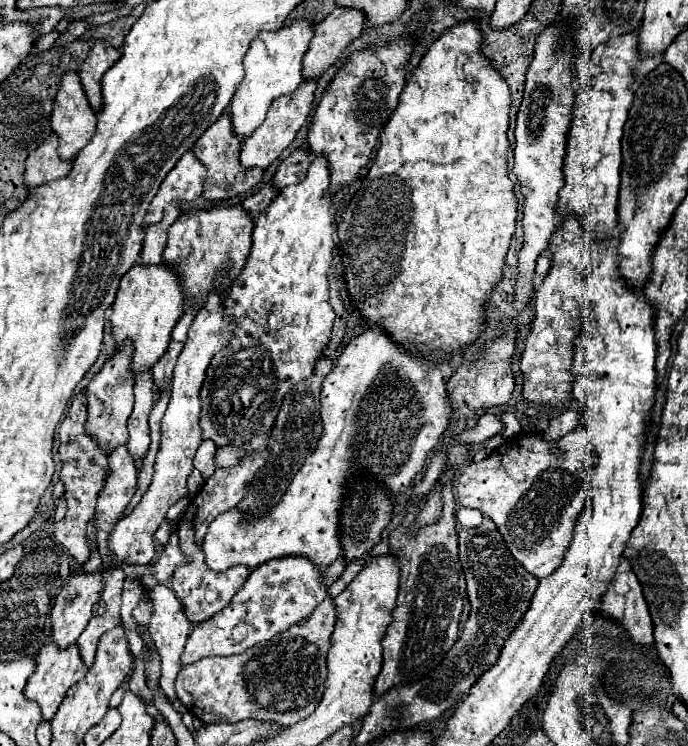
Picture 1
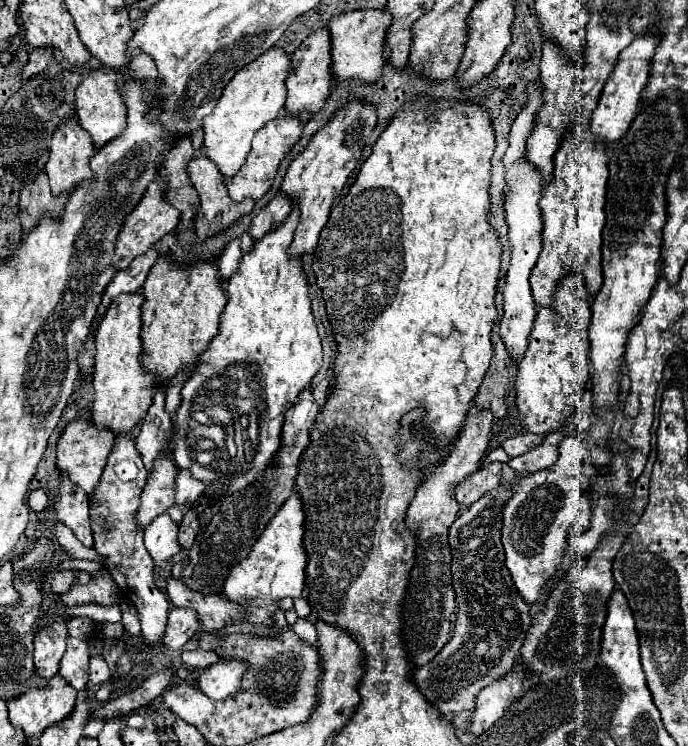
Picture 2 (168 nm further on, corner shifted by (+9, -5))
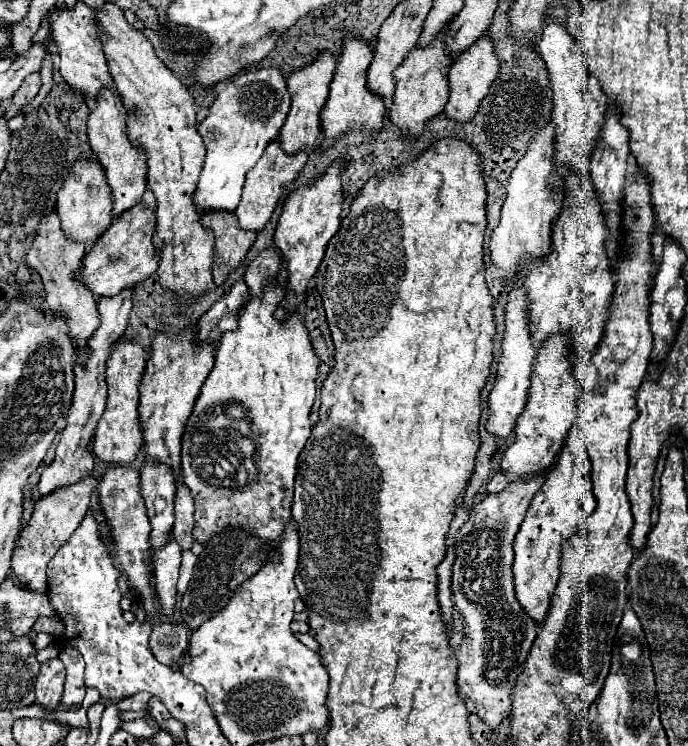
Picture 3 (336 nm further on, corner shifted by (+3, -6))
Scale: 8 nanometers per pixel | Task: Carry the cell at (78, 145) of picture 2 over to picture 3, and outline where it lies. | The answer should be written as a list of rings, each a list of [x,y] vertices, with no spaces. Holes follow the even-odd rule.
[[[88,159],[88,161],[76,161],[72,167],[72,173],[64,181],[64,187],[58,193],[58,209],[56,209],[64,233],[68,239],[76,239],[78,243],[96,243],[104,231],[112,225],[112,195],[110,187],[104,177],[104,169]]]

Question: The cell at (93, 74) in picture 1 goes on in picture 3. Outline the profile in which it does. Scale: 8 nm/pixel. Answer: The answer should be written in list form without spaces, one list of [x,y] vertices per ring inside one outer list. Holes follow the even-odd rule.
[[[110,89],[100,91],[100,97],[96,99],[96,105],[88,117],[88,139],[94,159],[102,165],[106,183],[112,189],[114,197],[112,215],[114,219],[118,219],[124,211],[140,203],[142,193],[146,191],[146,155],[130,143],[126,129],[126,109],[122,105],[122,99],[114,95]]]

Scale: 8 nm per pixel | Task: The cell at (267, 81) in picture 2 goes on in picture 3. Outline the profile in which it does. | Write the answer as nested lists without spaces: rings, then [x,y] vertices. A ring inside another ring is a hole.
[[[276,67],[242,73],[220,89],[218,97],[208,107],[206,119],[198,125],[198,133],[206,147],[204,169],[192,195],[198,215],[208,211],[236,211],[246,173],[258,163],[268,143],[278,137],[288,111],[290,93]]]

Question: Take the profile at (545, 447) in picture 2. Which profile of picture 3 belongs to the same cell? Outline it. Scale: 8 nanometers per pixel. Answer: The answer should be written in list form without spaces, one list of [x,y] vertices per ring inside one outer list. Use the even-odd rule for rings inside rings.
[[[546,475],[530,481],[516,481],[496,495],[486,495],[486,499],[470,511],[468,521],[454,539],[456,559],[452,565],[452,595],[464,625],[464,641],[454,649],[454,657],[460,661],[458,689],[462,697],[474,701],[480,719],[490,729],[496,729],[510,711],[516,679],[538,635],[536,623],[514,597],[512,543],[544,479]]]

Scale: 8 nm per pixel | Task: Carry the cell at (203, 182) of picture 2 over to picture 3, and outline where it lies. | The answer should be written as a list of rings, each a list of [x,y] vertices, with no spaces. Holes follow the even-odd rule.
[[[206,213],[200,217],[202,227],[210,229],[216,237],[214,247],[214,281],[218,287],[224,285],[226,277],[240,267],[244,261],[248,249],[252,247],[256,233],[254,231],[242,231],[238,227],[238,219],[234,213]]]

